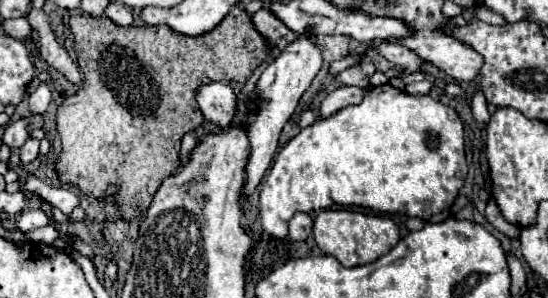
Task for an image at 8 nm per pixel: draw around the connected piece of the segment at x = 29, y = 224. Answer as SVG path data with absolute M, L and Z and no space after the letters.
M23 210L21 216L17 218L17 226L21 232L27 232L27 230L33 230L33 228L39 228L39 226L45 226L49 224L47 216L43 210Z

